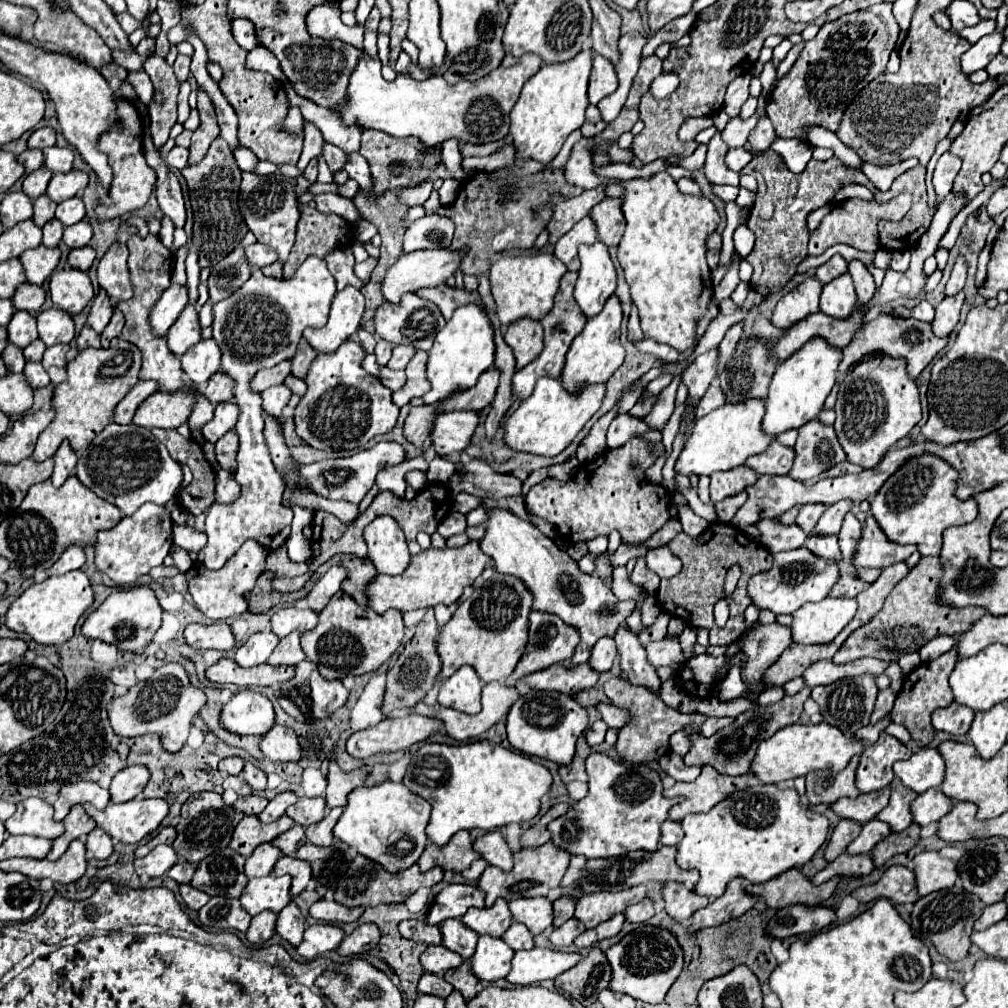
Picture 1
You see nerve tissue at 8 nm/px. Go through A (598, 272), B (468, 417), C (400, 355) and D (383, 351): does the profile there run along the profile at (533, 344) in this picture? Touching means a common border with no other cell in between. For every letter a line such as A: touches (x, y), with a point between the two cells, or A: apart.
A: apart
B: apart
C: apart
D: apart

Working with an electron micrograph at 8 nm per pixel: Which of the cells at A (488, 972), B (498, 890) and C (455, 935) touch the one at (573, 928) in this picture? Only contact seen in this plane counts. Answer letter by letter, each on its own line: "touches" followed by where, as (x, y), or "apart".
A: apart
B: apart
C: apart

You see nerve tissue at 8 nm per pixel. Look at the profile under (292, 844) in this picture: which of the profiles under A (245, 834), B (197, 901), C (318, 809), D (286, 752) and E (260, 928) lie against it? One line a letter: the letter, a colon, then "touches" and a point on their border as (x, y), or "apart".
A: touches (282, 832)
B: apart
C: touches (300, 825)
D: apart
E: apart

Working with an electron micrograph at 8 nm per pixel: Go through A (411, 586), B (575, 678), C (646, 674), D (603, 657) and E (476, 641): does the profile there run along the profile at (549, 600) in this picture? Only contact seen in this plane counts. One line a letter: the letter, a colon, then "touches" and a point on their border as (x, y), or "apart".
A: touches (485, 553)
B: touches (578, 664)
C: touches (617, 628)
D: touches (597, 641)
E: touches (523, 584)

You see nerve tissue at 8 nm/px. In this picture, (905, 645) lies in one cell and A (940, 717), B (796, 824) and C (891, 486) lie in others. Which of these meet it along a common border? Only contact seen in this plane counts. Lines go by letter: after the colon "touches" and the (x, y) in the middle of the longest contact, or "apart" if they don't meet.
A: apart
B: apart
C: touches (930, 555)

